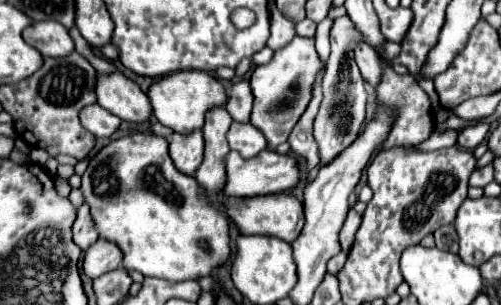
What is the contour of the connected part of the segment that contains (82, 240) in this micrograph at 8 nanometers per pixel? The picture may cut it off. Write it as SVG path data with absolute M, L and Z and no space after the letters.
M83 203L79 209L77 209L77 219L73 223L73 243L79 247L79 249L87 249L89 245L93 245L95 241L99 239L93 223L91 223L91 217L89 217L89 207L87 203Z

